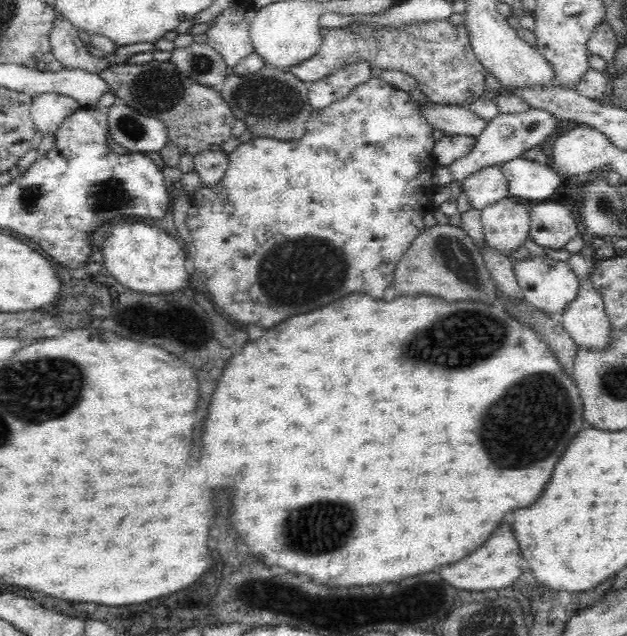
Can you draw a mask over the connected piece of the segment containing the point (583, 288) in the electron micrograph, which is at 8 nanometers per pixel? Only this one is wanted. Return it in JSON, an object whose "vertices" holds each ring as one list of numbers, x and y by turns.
{"vertices":[[585,276,578,281,577,297,562,309,559,321,579,347,602,351,602,346,608,345,611,323,603,302,590,277]]}

